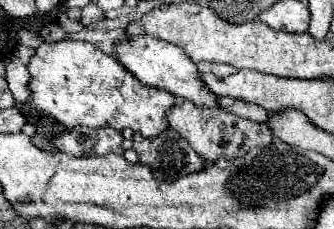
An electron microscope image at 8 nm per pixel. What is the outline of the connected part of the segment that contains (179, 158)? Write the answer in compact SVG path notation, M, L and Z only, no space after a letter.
M171 128L155 138L143 138L135 134L133 150L139 154L141 164L147 164L153 170L153 176L159 180L177 180L179 176L205 168L203 156L197 156L189 148L189 142L185 142Z

